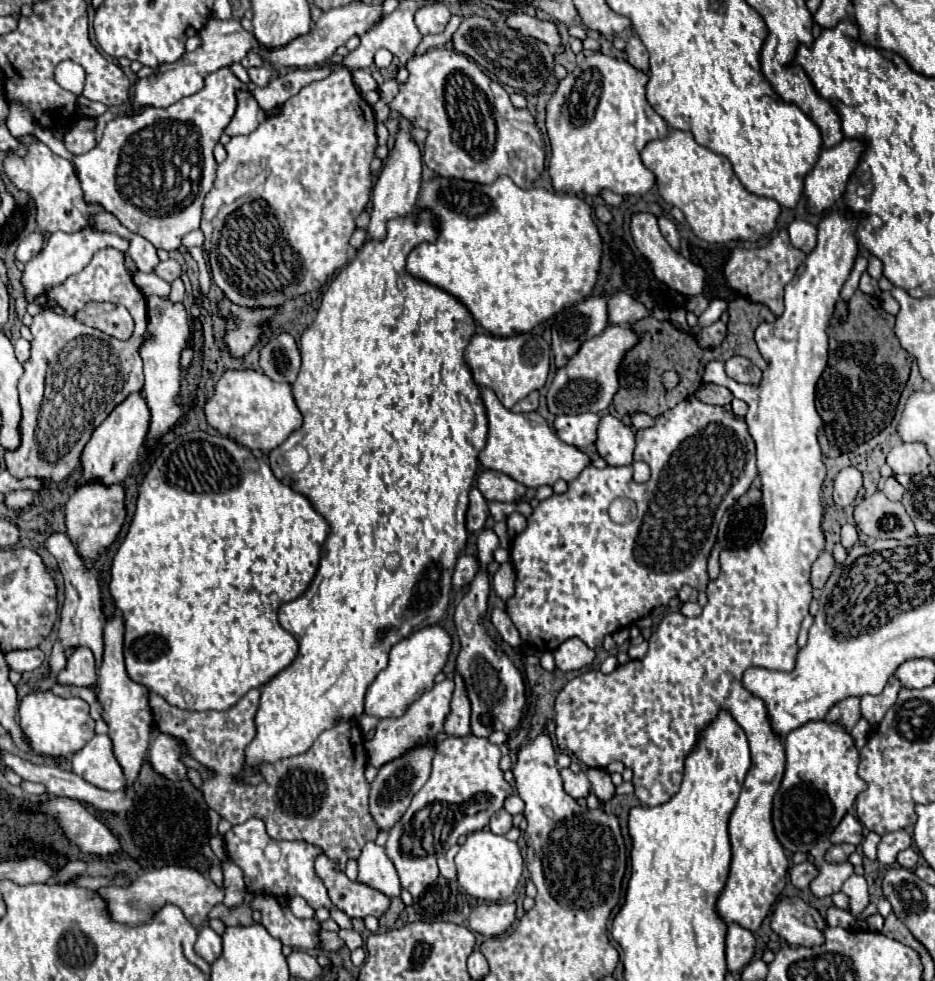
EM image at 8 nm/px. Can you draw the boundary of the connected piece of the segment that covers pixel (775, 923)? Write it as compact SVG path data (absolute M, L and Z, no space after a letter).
M781 899L771 917L771 929L791 947L823 945L825 919L801 899Z

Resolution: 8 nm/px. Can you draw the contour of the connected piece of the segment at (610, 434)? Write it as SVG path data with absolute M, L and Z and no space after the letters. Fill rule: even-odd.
M611 413L601 417L595 445L599 455L613 467L633 463L635 433L631 431L629 425L625 425L621 419L613 417Z

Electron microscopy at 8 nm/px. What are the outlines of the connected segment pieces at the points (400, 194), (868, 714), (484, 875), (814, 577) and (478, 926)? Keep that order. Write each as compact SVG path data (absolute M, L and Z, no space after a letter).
M401 117L397 137L395 137L395 147L393 147L391 155L387 157L387 161L377 177L375 189L373 189L373 213L371 213L371 223L369 223L369 233L373 239L385 237L385 221L409 215L417 205L423 163L421 163L421 149L415 143L411 131L413 131L413 121L407 117Z
M893 675L891 681L887 681L883 693L879 695L863 695L861 697L861 713L869 721L873 729L877 729L885 717L885 713L895 705L897 693L901 689L901 681Z
M481 829L467 835L467 841L461 845L455 855L459 885L473 897L483 901L503 901L515 893L515 887L523 873L523 857L517 843L509 841L503 835L495 835L489 829Z
M823 551L817 561L813 563L813 569L811 569L811 585L815 591L821 591L823 585L827 583L829 575L833 573L835 569L835 559L833 559L833 553L831 551Z
M483 903L469 915L469 927L483 937L505 933L515 921L515 903Z

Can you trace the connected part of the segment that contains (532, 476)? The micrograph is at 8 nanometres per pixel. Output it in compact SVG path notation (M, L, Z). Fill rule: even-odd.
M481 387L481 399L485 403L489 419L487 445L479 453L483 467L505 473L525 487L537 489L541 485L553 485L557 479L569 483L579 477L585 467L591 465L591 459L581 449L563 443L539 413L511 413L487 387Z

